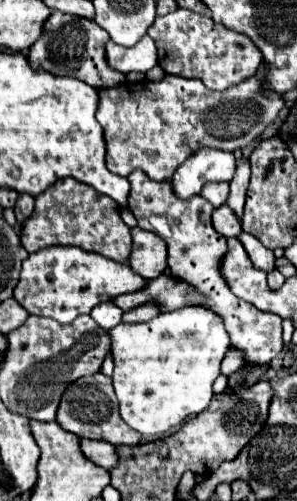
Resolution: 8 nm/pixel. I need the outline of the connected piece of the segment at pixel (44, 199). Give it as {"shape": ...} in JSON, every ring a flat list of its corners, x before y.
{"shape":[[59,179,35,197,35,211,21,227,21,245,29,253,51,245,75,245,125,263,131,253,131,229,121,221,119,205,111,197,99,195,93,187,75,179]]}

